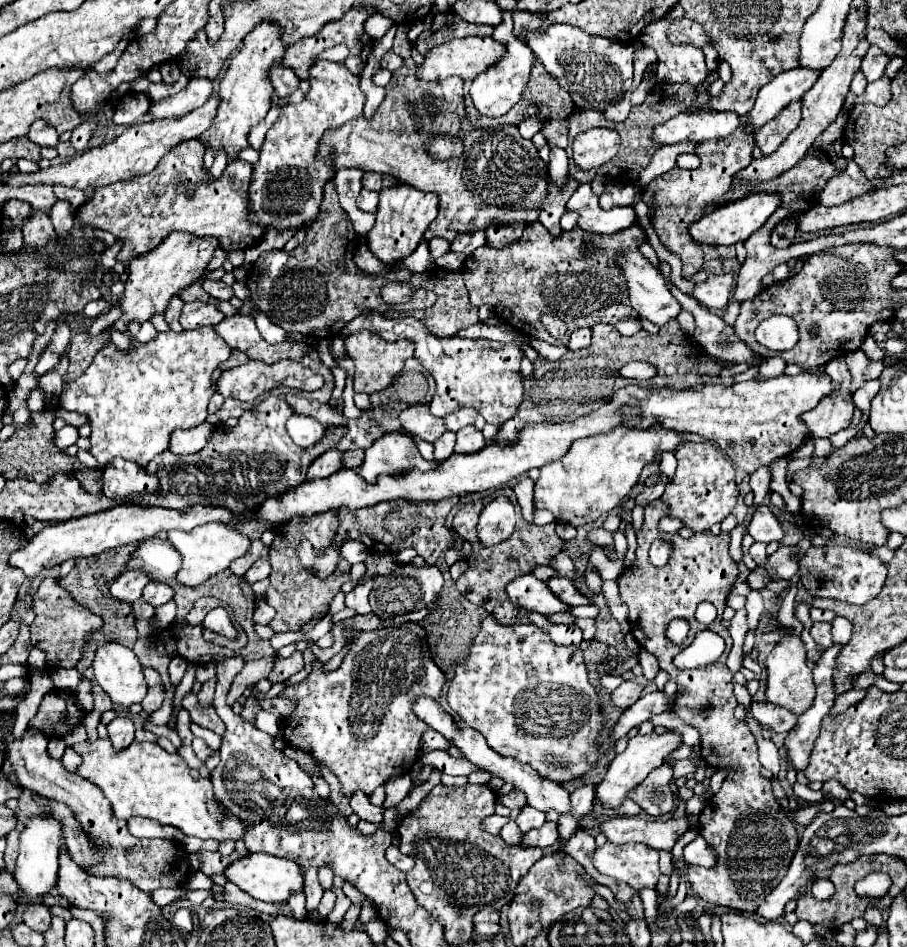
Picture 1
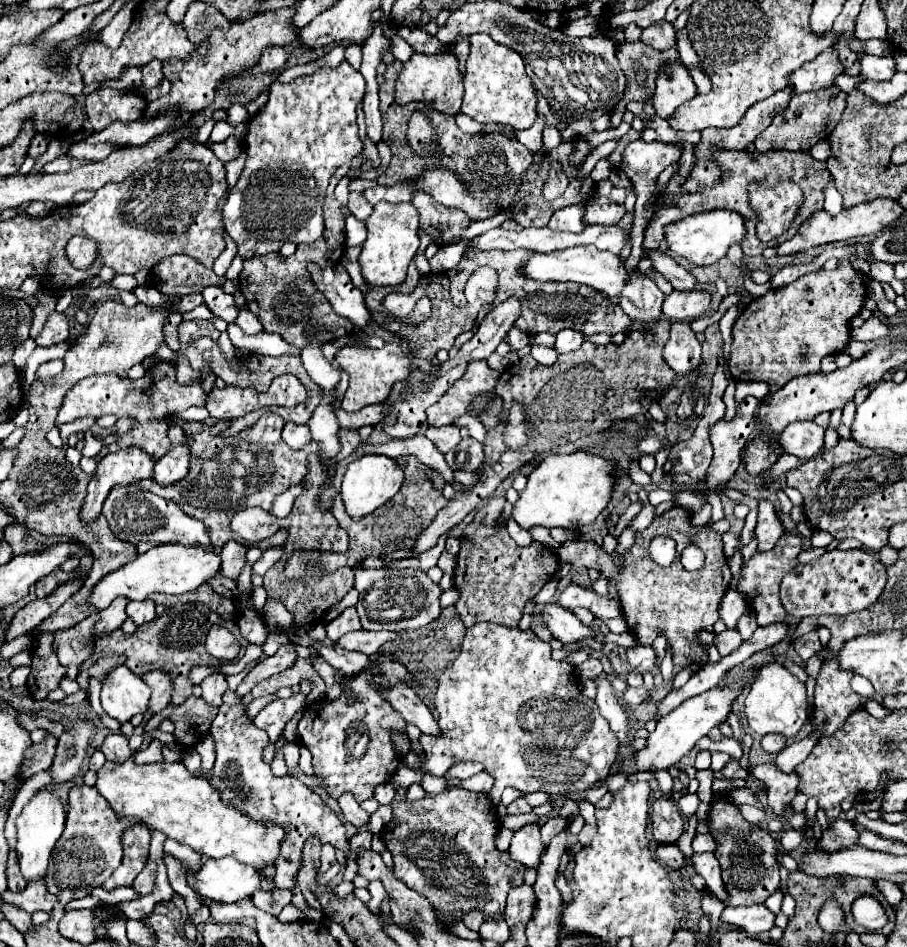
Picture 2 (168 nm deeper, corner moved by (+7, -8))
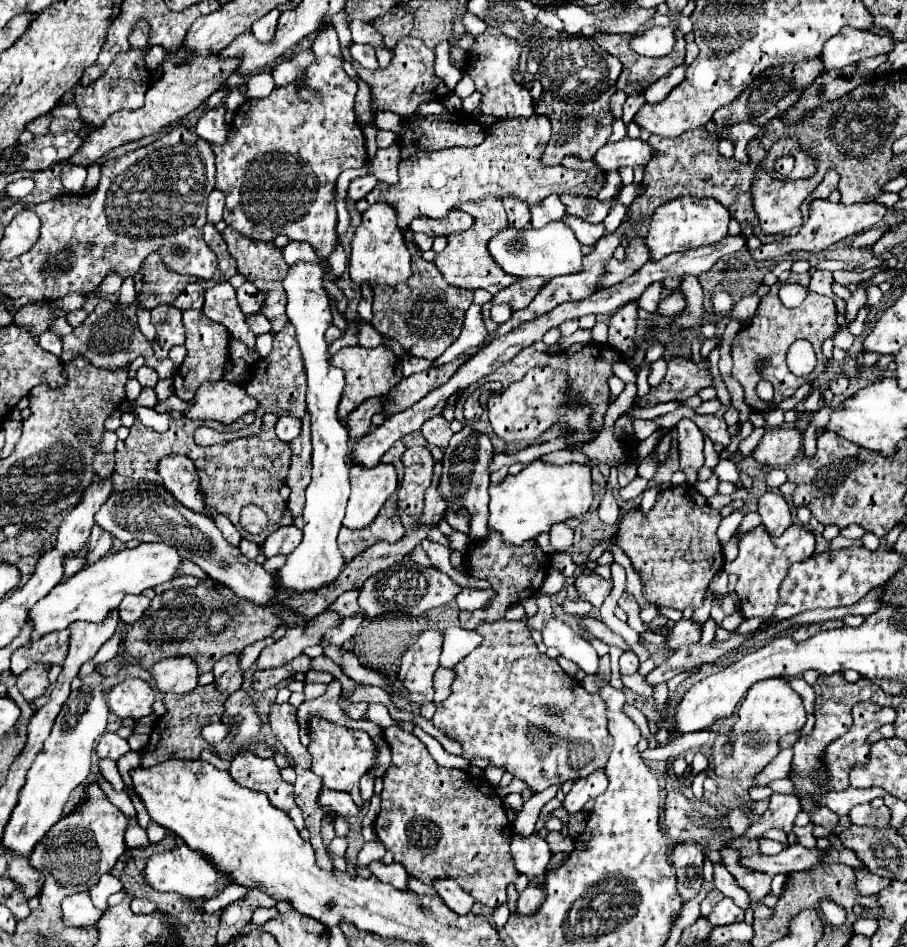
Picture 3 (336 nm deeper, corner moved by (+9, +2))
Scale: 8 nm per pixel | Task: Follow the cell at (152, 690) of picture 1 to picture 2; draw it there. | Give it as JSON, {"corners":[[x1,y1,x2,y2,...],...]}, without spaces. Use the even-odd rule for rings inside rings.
{"corners":[[149,671,141,677,149,687,151,687,151,699,149,699,149,711,151,713,159,713,161,709,165,709,169,705,171,699,171,679,167,673,163,671]]}

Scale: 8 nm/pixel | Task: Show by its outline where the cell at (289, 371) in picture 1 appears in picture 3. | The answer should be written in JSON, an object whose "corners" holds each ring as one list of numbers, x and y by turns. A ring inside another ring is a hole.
{"corners":[[205,381,197,389,193,403,183,411,187,419,199,421,219,421,221,425,231,425,241,415,255,411,257,401,245,393,241,385,229,381]]}

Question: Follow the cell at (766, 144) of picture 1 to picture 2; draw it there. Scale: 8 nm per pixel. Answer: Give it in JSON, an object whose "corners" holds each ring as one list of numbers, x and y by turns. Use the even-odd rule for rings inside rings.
{"corners":[[829,87,823,91,811,91,797,95,789,101,789,105,777,113,771,125,755,139,755,151,769,153,769,151,809,151,821,139,827,139,829,133,835,129,843,109,845,109,845,93,839,87]]}

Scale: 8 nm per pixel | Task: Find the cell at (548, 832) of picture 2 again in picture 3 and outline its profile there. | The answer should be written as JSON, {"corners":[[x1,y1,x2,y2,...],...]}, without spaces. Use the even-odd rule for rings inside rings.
{"corners":[[597,769,593,771,589,777,585,779,577,779,571,787,571,791,565,795,563,807,571,813,577,813,583,809,583,805,595,797,599,797,609,785,609,779,605,775,605,769]]}

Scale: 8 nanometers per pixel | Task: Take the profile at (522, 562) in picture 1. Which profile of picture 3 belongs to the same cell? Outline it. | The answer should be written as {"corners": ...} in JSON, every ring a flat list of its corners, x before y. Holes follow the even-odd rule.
{"corners":[[489,533,487,541,483,541,483,543,473,541,467,551,467,563,469,563,469,575,477,577,477,579,487,579,493,585,493,591,497,591,497,595,483,609,461,611,459,623,463,629,477,629,483,621,487,621,487,623,499,621,505,615,507,607,511,607,527,597,533,597,541,589,541,583,551,567,549,555,545,555,535,541,527,541,525,545,515,547,515,545,509,545,507,541,503,541,503,537,497,533]]}

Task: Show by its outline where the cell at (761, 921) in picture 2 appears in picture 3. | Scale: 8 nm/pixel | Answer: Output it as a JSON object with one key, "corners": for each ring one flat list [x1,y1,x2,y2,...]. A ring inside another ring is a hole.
{"corners":[[721,899,715,909,707,915,707,921,713,923,715,927,717,925,729,925,729,923,737,923,737,921,743,921,743,909,733,905,733,901,729,899]]}

